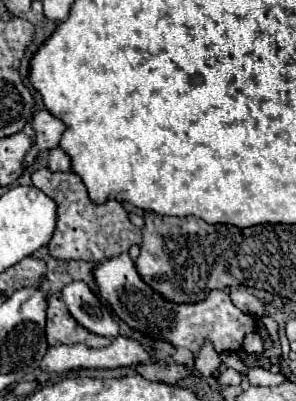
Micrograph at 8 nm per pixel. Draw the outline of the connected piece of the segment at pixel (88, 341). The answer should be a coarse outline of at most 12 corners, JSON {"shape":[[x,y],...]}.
{"shape":[[60,294],[48,298],[46,340],[104,348],[112,338],[92,336],[72,320]]}

